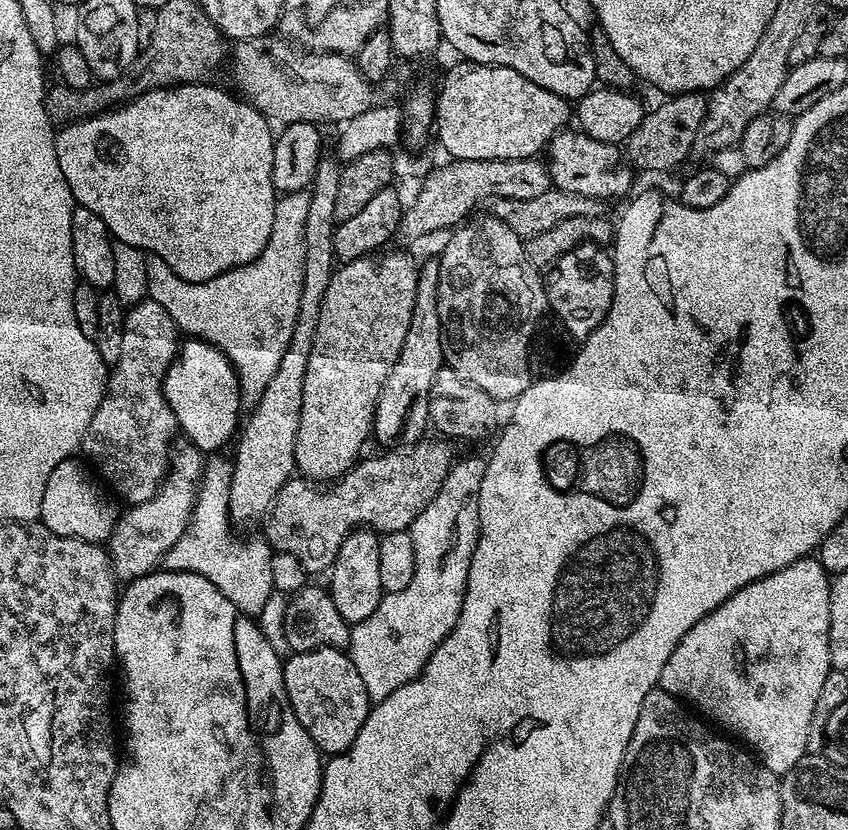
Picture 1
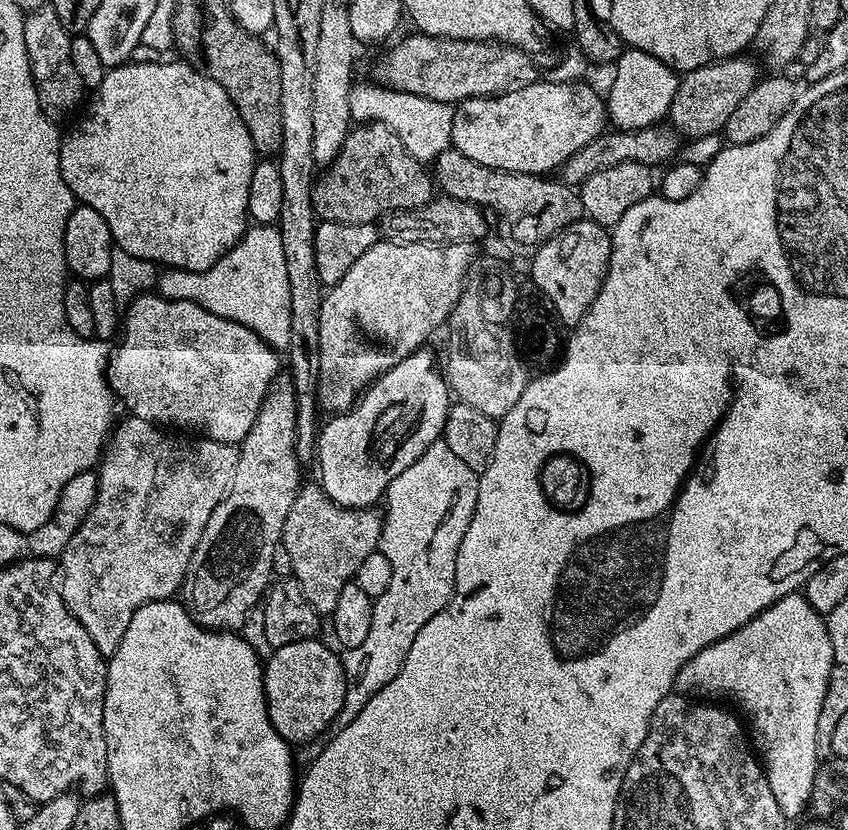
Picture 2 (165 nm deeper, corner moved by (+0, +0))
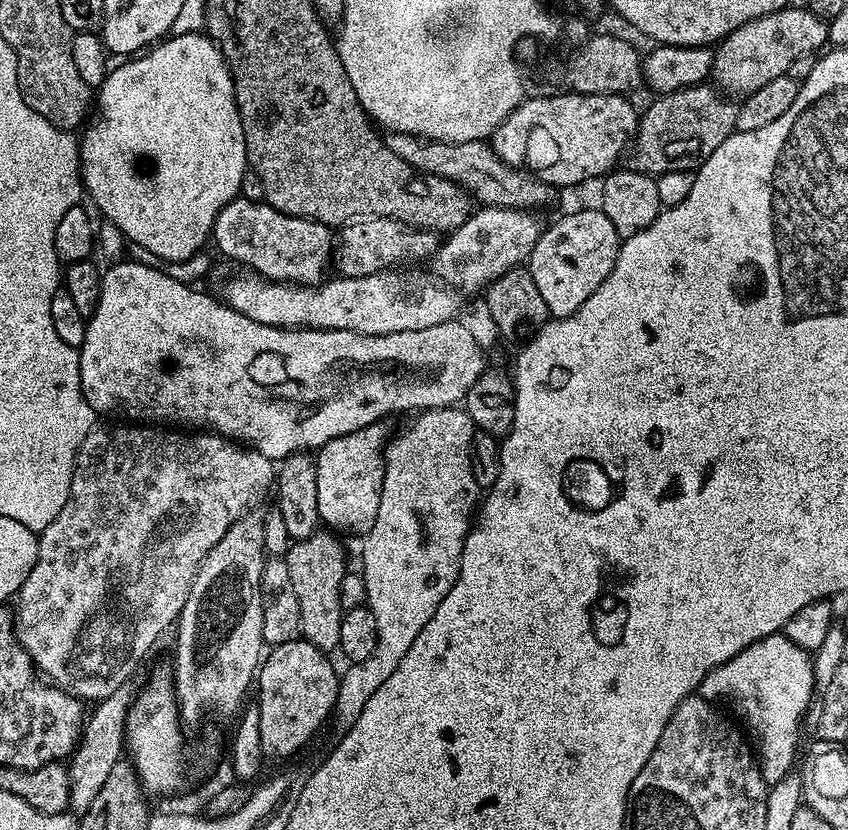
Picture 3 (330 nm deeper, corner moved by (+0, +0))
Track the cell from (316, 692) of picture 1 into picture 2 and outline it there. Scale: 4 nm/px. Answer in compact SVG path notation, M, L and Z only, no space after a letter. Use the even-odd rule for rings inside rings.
M320 638L290 642L271 655L264 664L264 697L274 730L293 746L323 737L323 732L336 724L336 715L346 698L343 659L335 656Z

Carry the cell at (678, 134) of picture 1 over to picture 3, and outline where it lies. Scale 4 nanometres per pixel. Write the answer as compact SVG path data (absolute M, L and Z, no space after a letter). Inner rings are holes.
M807 6L780 8L746 22L746 26L738 26L738 30L715 45L710 80L729 97L743 98L754 94L754 90L766 86L773 78L787 76L794 58L819 53L827 44L827 19L815 16Z

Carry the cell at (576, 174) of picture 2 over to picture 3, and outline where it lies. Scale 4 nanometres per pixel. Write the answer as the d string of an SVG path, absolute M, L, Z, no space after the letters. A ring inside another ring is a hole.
M711 83L695 84L677 92L666 92L657 95L655 99L638 116L636 135L630 145L631 167L635 171L647 172L654 177L674 170L692 172L736 131L737 101Z

